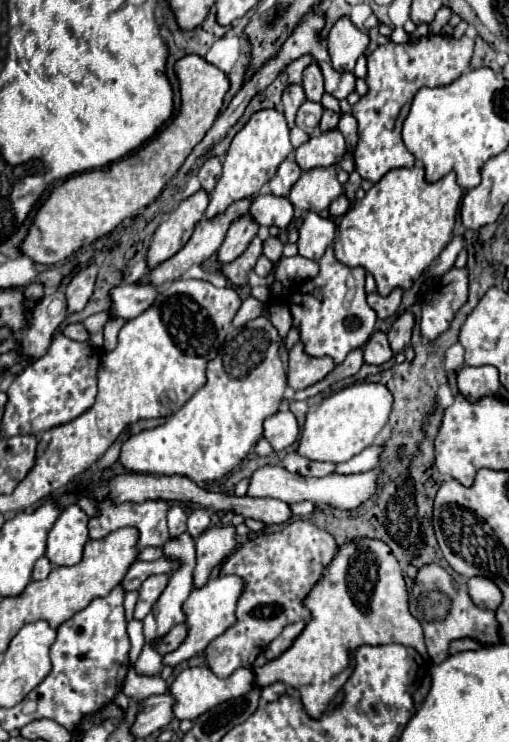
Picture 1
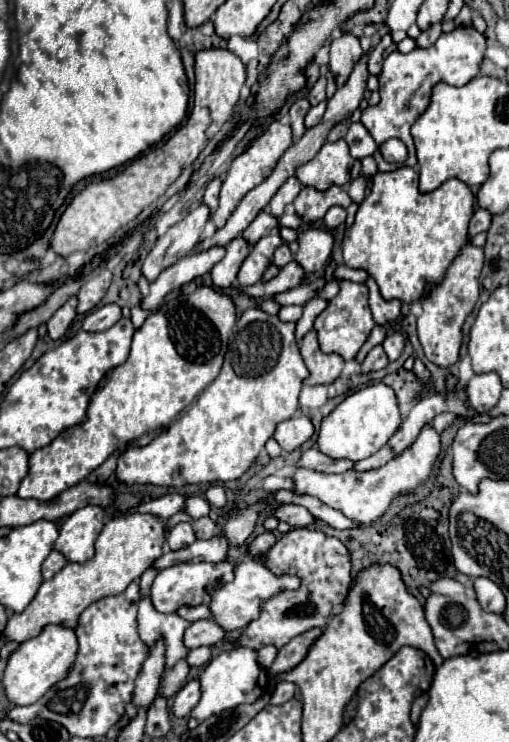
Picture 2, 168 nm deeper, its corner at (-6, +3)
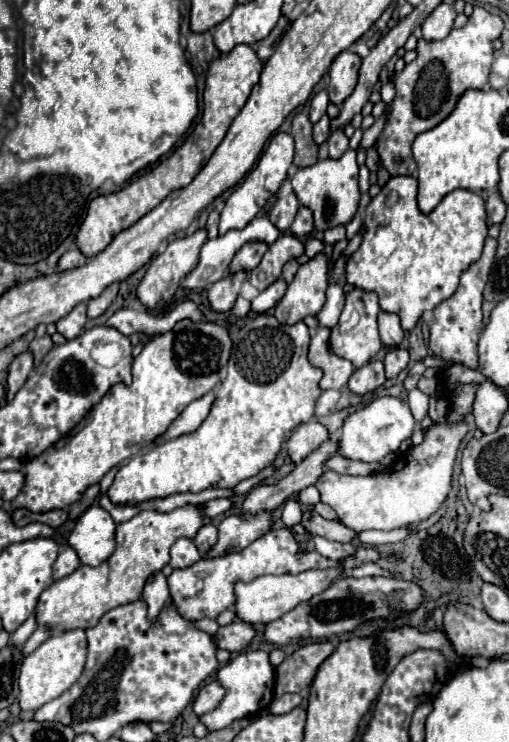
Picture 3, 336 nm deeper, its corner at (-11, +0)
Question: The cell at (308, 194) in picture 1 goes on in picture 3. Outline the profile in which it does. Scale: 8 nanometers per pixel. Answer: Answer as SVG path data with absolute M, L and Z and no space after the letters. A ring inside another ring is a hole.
M300 207L294 223L290 225L290 233L296 235L296 237L304 237L304 235L308 235L312 229L314 229L314 225L312 225L312 213L308 213L308 209Z

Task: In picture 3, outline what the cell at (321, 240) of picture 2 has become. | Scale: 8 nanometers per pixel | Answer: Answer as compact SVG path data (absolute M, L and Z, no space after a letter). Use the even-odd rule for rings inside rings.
M316 255L308 263L300 265L294 281L288 285L286 295L274 307L274 317L282 325L294 325L308 315L318 315L326 301L328 289L328 259Z

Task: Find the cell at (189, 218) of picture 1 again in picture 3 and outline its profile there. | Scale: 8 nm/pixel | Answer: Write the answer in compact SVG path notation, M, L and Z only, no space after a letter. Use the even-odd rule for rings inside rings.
M198 229L194 235L190 237L182 237L182 239L174 239L168 243L166 251L156 255L156 259L150 261L146 275L142 277L140 285L138 285L138 299L146 309L162 309L168 301L174 299L174 293L180 285L180 281L198 265L198 257L200 257L200 247L206 243L206 229Z

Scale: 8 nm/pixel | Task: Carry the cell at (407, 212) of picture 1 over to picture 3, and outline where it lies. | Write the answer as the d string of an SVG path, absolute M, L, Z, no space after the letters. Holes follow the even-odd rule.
M392 177L382 187L382 191L366 207L366 233L362 245L346 263L346 283L354 289L376 291L382 311L396 313L406 333L416 327L424 311L434 309L438 303L454 295L460 275L480 259L484 239L488 235L486 207L484 199L478 193L454 189L440 201L440 205L430 215L424 215L416 205L416 189L418 181L414 177Z

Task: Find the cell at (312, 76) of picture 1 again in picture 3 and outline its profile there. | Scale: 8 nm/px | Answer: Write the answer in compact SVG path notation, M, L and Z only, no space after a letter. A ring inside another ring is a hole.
M320 91L314 95L312 103L310 103L310 123L318 123L320 117L326 113L326 107L328 107L328 93L326 91Z

